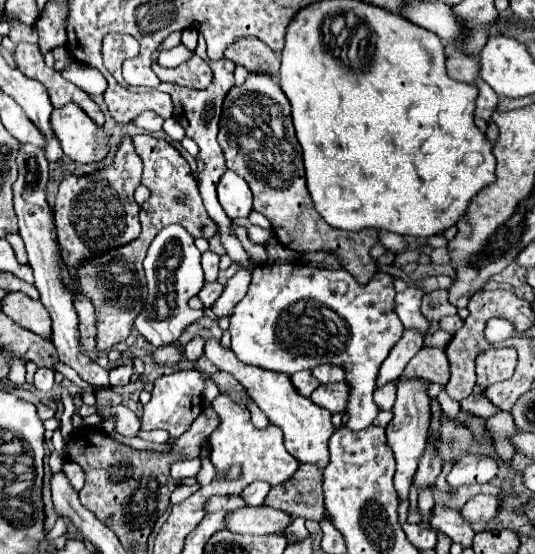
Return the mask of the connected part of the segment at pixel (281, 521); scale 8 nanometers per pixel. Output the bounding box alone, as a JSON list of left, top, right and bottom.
[226,506,292,534]

